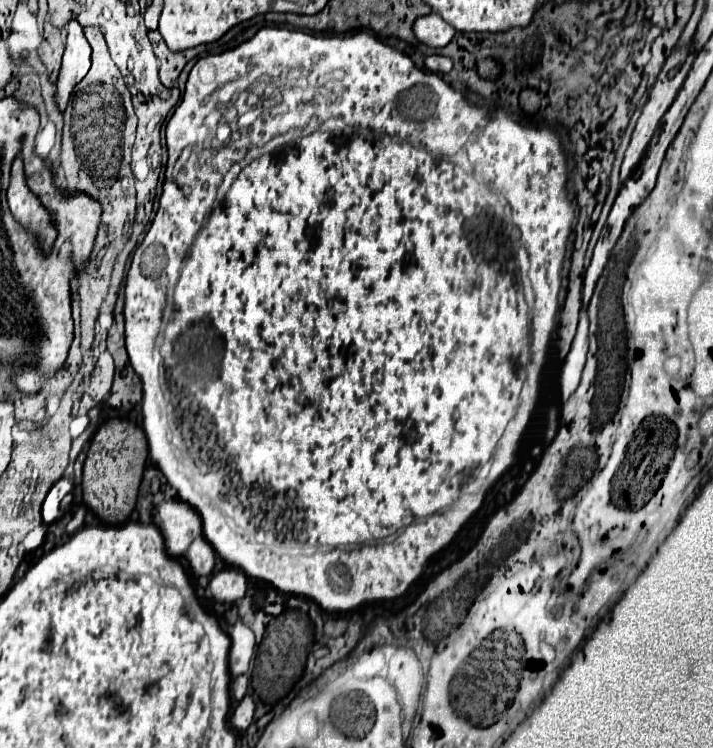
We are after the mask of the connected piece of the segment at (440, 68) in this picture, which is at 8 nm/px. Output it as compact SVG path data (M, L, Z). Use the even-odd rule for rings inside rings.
M433 54L433 56L427 56L425 58L425 66L431 70L431 72L439 72L439 74L447 74L451 68L453 68L453 62L445 56L439 56L439 54Z

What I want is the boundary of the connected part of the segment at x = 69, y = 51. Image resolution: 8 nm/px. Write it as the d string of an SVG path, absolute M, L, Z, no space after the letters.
M71 18L71 22L67 24L67 44L63 54L63 66L57 78L57 102L61 112L65 110L65 104L73 86L87 74L89 66L91 66L91 46L83 34L83 26L79 26L75 18Z

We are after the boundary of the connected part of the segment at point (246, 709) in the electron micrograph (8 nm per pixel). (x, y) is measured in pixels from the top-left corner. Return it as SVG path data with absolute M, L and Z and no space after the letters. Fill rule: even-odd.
M247 694L231 712L231 726L237 728L239 732L245 732L249 728L249 724L253 722L253 712L255 712L255 702L253 698Z

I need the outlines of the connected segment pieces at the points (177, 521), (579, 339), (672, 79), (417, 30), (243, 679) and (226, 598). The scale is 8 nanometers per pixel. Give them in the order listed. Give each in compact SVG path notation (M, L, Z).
M165 500L157 508L159 516L159 528L167 544L167 552L175 558L183 556L189 544L201 534L201 522L199 514L187 506L187 502L179 500Z
M583 314L579 318L579 328L575 334L575 340L571 344L571 350L567 354L567 360L563 364L563 378L561 378L561 396L563 400L569 398L569 394L579 386L581 370L585 366L585 356L589 350L589 318Z
M689 46L679 48L677 52L673 52L673 54L665 60L665 64L663 64L663 68L661 68L661 72L659 72L659 76L657 76L651 92L649 92L649 100L647 100L647 104L643 106L643 112L641 112L641 116L639 116L639 120L637 120L637 126L635 126L633 136L631 136L631 142L629 142L627 150L625 150L625 158L623 158L623 164L621 164L621 174L619 174L619 184L621 184L621 186L623 186L623 178L627 178L627 174L631 174L631 170L639 164L641 156L645 154L645 148L647 148L647 144L651 142L651 138L653 138L653 134L655 134L655 130L657 130L657 126L659 126L659 122L661 122L661 116L665 114L665 110L667 110L667 108L671 106L671 102L675 100L675 94L677 94L679 86L685 82L685 76L687 76L687 72L691 70L693 60L695 60L695 52L693 52Z
M431 12L431 14L419 16L413 22L413 34L415 34L415 38L419 42L423 42L427 46L443 48L443 46L447 46L453 40L455 28L449 26L439 14Z
M245 674L239 676L239 678L233 678L233 682L231 682L231 698L235 702L239 702L247 694L247 688L249 688L249 678Z
M223 568L213 574L209 590L219 602L237 602L247 594L247 576L237 568Z

